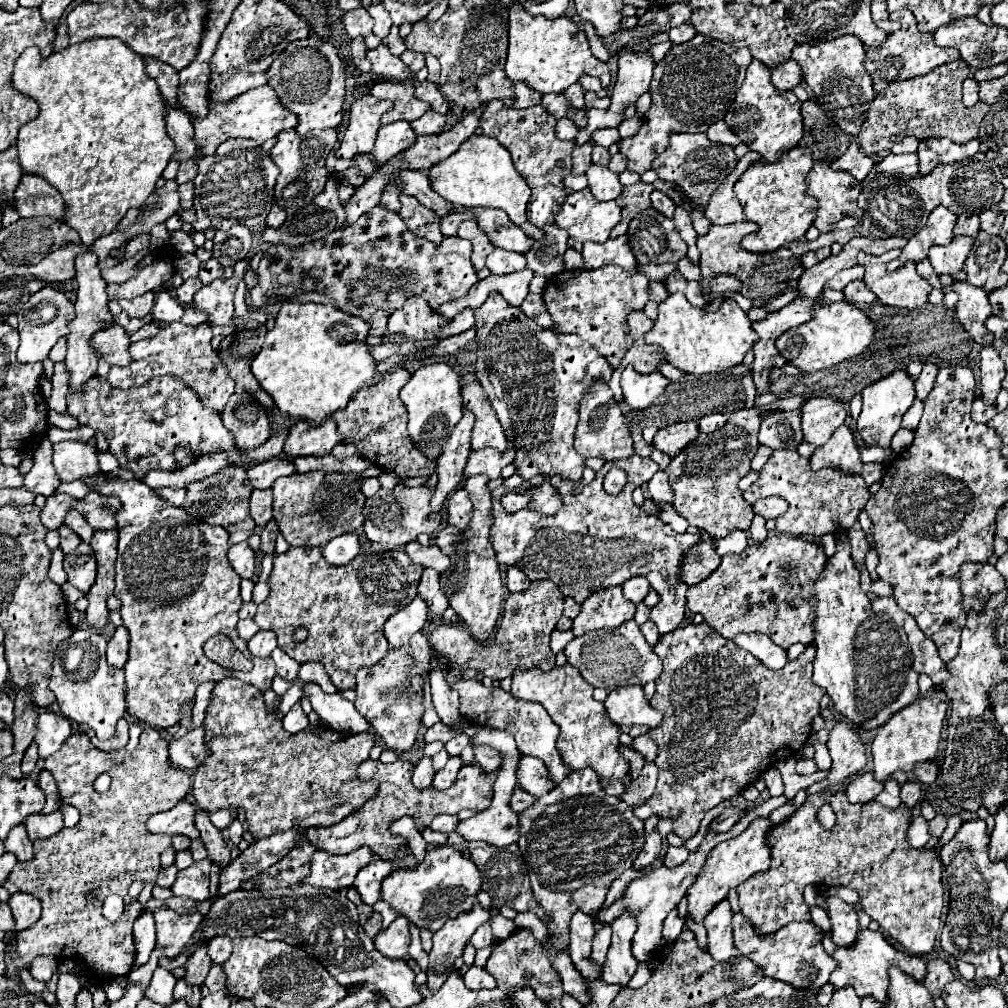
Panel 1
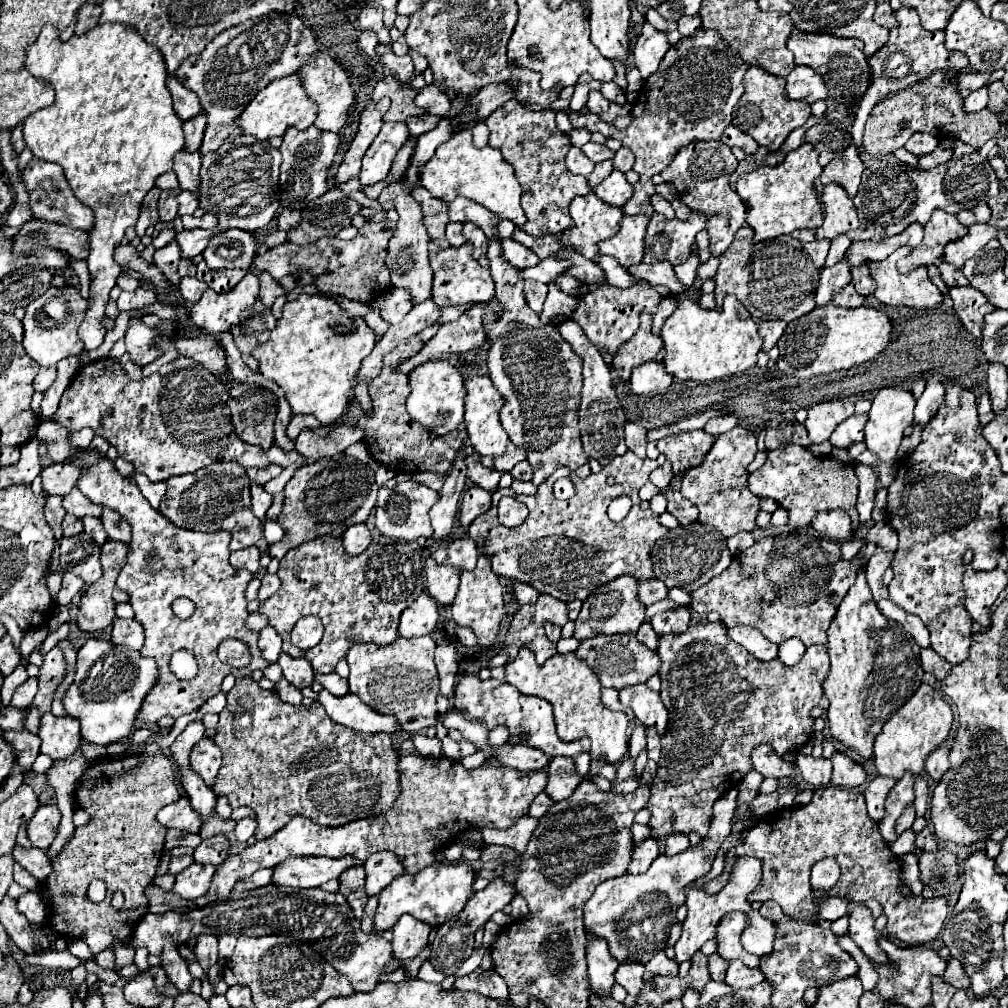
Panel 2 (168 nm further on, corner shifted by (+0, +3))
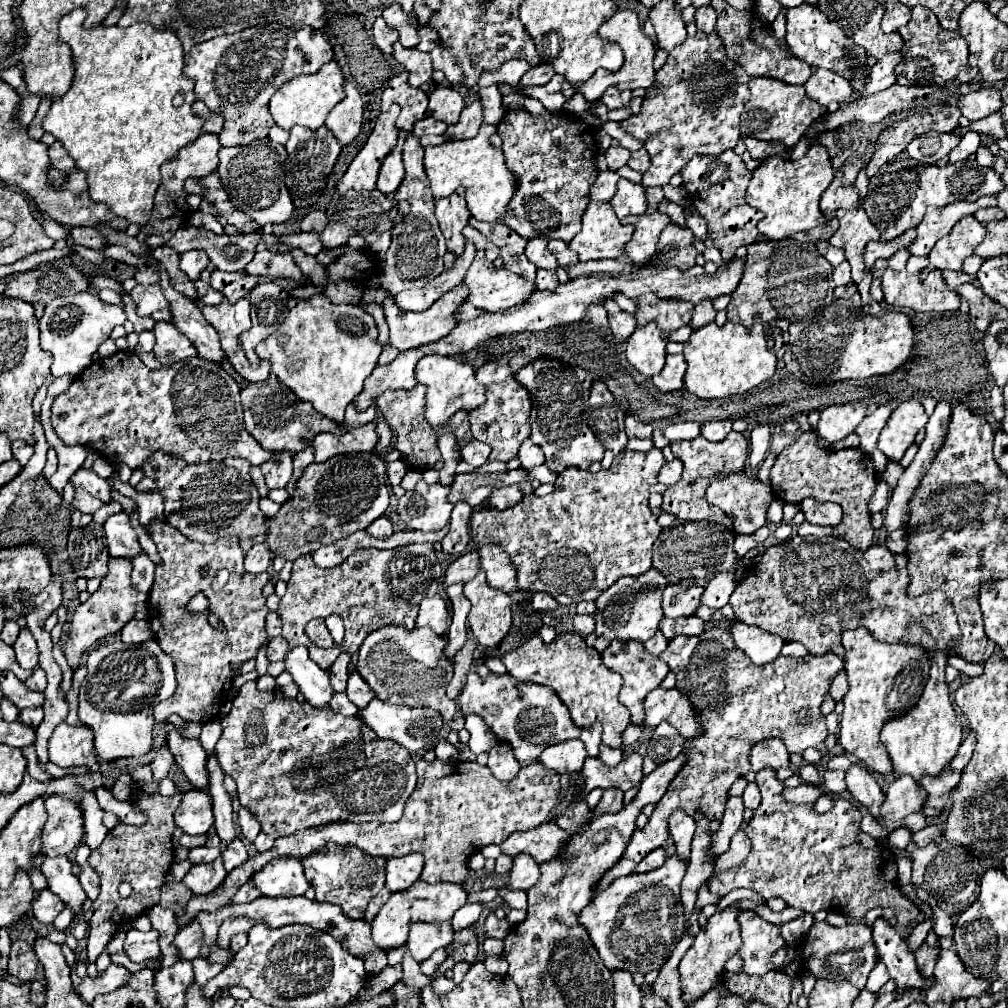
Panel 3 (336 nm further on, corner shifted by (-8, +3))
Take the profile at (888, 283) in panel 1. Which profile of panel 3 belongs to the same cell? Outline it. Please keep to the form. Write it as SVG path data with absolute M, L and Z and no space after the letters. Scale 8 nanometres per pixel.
M911 255L903 271L893 272L891 268L887 268L885 274L883 274L885 302L889 306L911 308L915 312L955 312L955 310L959 310L961 296L957 292L949 290L949 286L943 280L943 272L941 270L929 272L929 276L927 276L925 282L921 282L919 279L918 275L927 267L928 263L928 256Z

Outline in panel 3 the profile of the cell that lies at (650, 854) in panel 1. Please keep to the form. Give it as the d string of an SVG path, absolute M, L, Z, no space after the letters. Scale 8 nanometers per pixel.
M657 848L657 850L653 850L653 852L649 852L637 866L635 866L635 870L633 872L637 872L637 874L643 874L643 872L651 872L651 870L657 870L657 868L661 868L663 864L665 864L665 850L663 848Z

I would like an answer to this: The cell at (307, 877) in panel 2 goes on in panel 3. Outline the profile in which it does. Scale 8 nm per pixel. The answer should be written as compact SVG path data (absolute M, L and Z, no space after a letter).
M279 858L269 862L257 876L253 884L263 896L301 896L311 886L303 874L303 864L299 858Z

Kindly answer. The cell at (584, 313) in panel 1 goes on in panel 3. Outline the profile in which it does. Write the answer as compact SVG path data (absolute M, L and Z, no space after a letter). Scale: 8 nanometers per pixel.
M645 294L637 298L639 310L635 314L637 326L645 326L655 322L657 328L673 332L691 322L691 314L695 304L685 300L661 300L653 294Z

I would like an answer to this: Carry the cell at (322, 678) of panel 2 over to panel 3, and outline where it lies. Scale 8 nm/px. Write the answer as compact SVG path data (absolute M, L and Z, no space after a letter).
M353 672L347 682L347 696L357 708L365 708L365 704L375 698L375 692L369 688L369 684L365 684L365 680L357 672Z

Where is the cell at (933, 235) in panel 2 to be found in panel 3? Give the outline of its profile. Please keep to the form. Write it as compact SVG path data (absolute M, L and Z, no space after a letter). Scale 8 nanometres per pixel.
M965 216L961 222L953 226L953 230L939 238L929 252L929 266L921 272L927 274L929 270L961 270L963 260L973 256L977 244L987 236L983 224L975 220L975 216Z

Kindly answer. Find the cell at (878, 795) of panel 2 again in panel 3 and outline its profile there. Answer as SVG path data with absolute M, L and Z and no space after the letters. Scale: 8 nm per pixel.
M899 776L885 794L881 816L885 820L901 820L913 812L921 812L927 800L927 792L911 776Z

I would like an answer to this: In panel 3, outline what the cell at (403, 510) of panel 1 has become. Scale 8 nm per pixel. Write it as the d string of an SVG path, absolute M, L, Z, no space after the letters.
M421 480L411 492L399 498L401 522L411 530L441 530L453 510L453 504L447 502L447 494L447 486L441 486L439 482L427 484Z

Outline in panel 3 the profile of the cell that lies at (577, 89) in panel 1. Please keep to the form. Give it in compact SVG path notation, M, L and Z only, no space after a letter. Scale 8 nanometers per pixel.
M619 10L615 12L607 22L601 24L599 28L599 34L605 38L605 40L611 40L611 42L617 42L625 54L625 64L621 70L617 72L608 72L604 68L599 68L593 75L593 78L589 82L585 82L581 86L581 94L585 96L587 102L593 102L593 100L599 100L599 96L603 96L603 92L609 88L609 86L617 86L619 90L635 90L635 88L649 88L655 80L655 68L653 68L653 60L655 60L655 54L657 54L656 41L645 36L641 32L641 24L639 24L639 18L633 10Z

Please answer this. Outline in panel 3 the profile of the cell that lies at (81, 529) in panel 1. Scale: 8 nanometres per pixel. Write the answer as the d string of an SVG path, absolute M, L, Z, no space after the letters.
M119 512L111 516L105 524L105 534L109 542L109 554L111 558L135 558L143 552L137 532L131 526L131 520L125 512Z

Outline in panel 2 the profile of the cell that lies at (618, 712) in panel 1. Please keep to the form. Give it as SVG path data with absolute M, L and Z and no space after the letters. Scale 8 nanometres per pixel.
M635 684L619 690L619 702L625 708L631 708L641 724L653 726L659 734L665 734L669 714L657 692L649 690L645 684Z

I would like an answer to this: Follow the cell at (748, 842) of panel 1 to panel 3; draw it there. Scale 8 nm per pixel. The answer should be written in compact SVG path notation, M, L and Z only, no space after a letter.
M727 908L723 912L717 912L711 916L709 924L701 928L701 932L695 936L695 944L689 948L685 958L679 964L681 972L681 990L685 996L685 1004L693 1004L693 1000L699 1000L705 992L709 992L713 986L723 982L723 970L725 962L737 954L741 948L741 936L739 936L739 922L737 922L739 910Z

